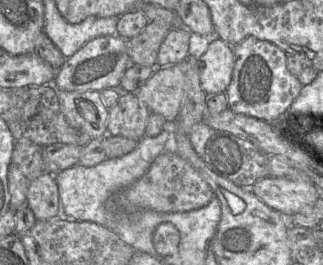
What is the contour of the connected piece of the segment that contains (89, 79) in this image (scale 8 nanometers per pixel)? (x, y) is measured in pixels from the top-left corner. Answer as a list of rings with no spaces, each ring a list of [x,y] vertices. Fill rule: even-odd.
[[[118,35],[97,37],[76,51],[57,70],[53,86],[59,90],[85,92],[118,89],[124,72],[131,64],[126,49],[126,39]]]

